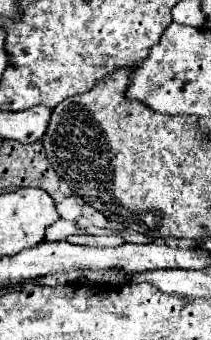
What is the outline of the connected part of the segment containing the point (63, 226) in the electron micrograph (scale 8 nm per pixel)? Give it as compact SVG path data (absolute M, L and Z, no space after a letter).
M57 219L57 223L49 225L47 233L45 233L45 239L47 241L59 241L59 239L65 239L67 235L73 235L73 233L89 233L89 235L111 235L113 231L111 229L99 229L99 227L81 227L77 221L67 221L67 219Z

